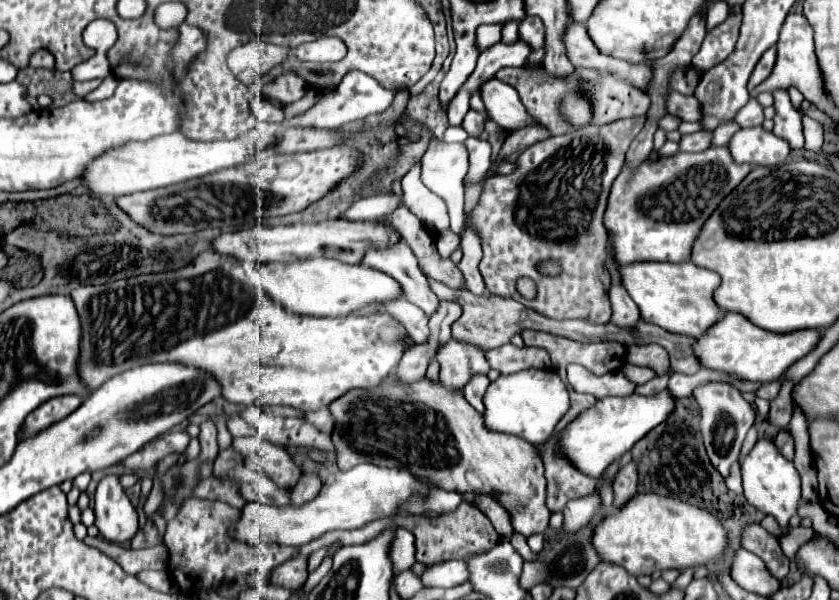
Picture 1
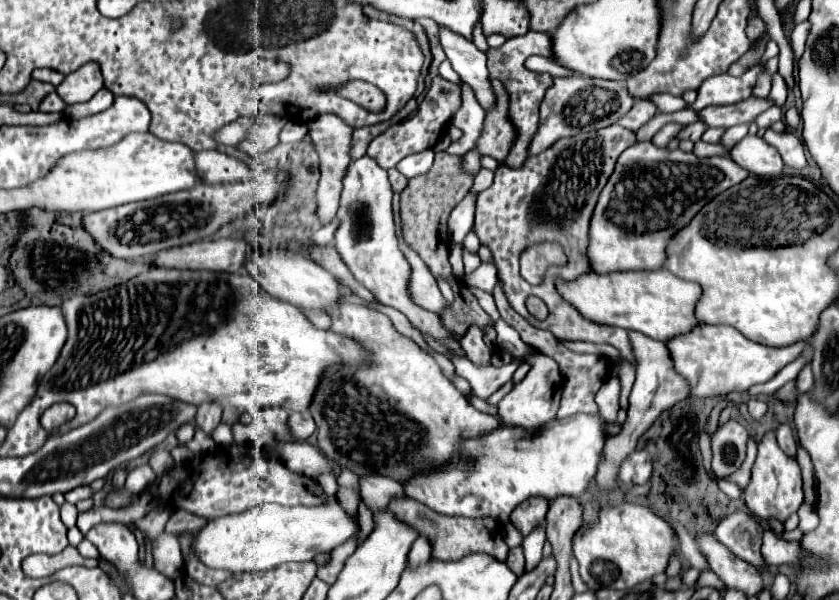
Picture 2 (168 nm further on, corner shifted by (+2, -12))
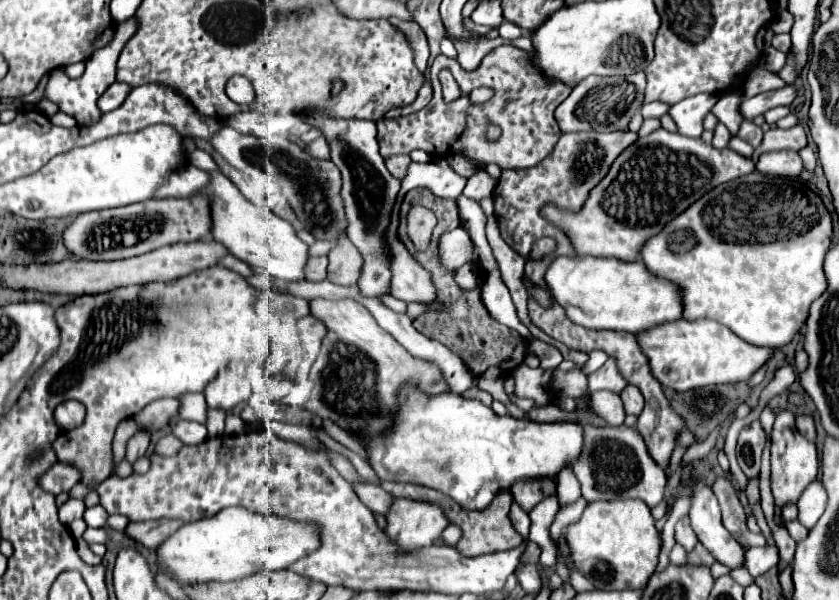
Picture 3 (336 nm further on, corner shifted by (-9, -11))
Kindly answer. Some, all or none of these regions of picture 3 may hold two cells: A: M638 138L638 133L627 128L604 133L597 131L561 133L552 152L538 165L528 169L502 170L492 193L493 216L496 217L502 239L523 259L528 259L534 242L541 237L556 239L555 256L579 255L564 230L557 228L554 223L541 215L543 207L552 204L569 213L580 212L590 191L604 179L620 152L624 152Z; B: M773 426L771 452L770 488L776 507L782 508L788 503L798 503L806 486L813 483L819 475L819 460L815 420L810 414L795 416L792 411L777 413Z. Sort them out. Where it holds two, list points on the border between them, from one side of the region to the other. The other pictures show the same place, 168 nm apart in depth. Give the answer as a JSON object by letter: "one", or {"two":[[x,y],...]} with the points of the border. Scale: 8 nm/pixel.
{"A":"one","B":{"two":[[795,416],[794,424],[796,429],[805,438],[814,442]]}}

